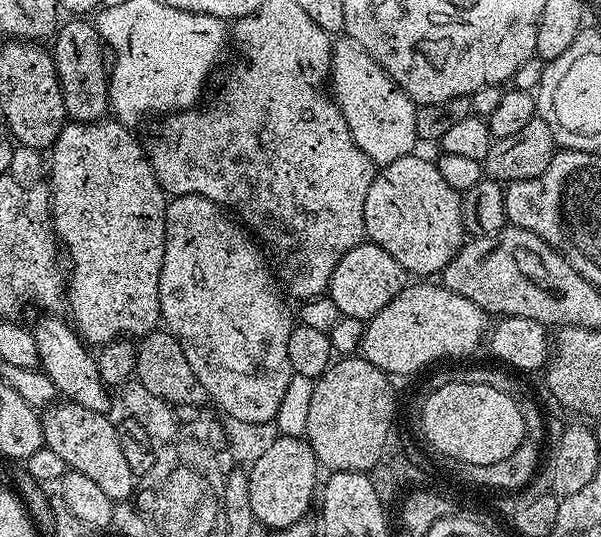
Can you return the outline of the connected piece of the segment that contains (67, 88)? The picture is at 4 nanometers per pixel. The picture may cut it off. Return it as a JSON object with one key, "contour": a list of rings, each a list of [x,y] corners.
{"contour":[[[68,17],[59,24],[55,32],[54,40],[56,44],[51,44],[50,50],[52,60],[56,66],[56,76],[62,89],[62,101],[64,102],[64,114],[69,120],[77,123],[98,123],[105,118],[110,111],[110,100],[108,97],[108,84],[110,82],[110,67],[106,62],[104,64],[104,55],[106,59],[106,47],[102,42],[101,32],[84,17]]]}

